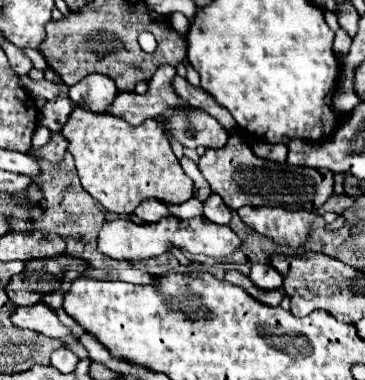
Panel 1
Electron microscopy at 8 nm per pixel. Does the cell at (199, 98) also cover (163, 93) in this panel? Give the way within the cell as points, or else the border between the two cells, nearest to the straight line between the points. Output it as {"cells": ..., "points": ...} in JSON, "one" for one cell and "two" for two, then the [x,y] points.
{"cells":"two","points":[[177,75],[174,77],[173,80],[173,88],[175,89],[175,92],[187,104],[189,104],[190,107]]}

